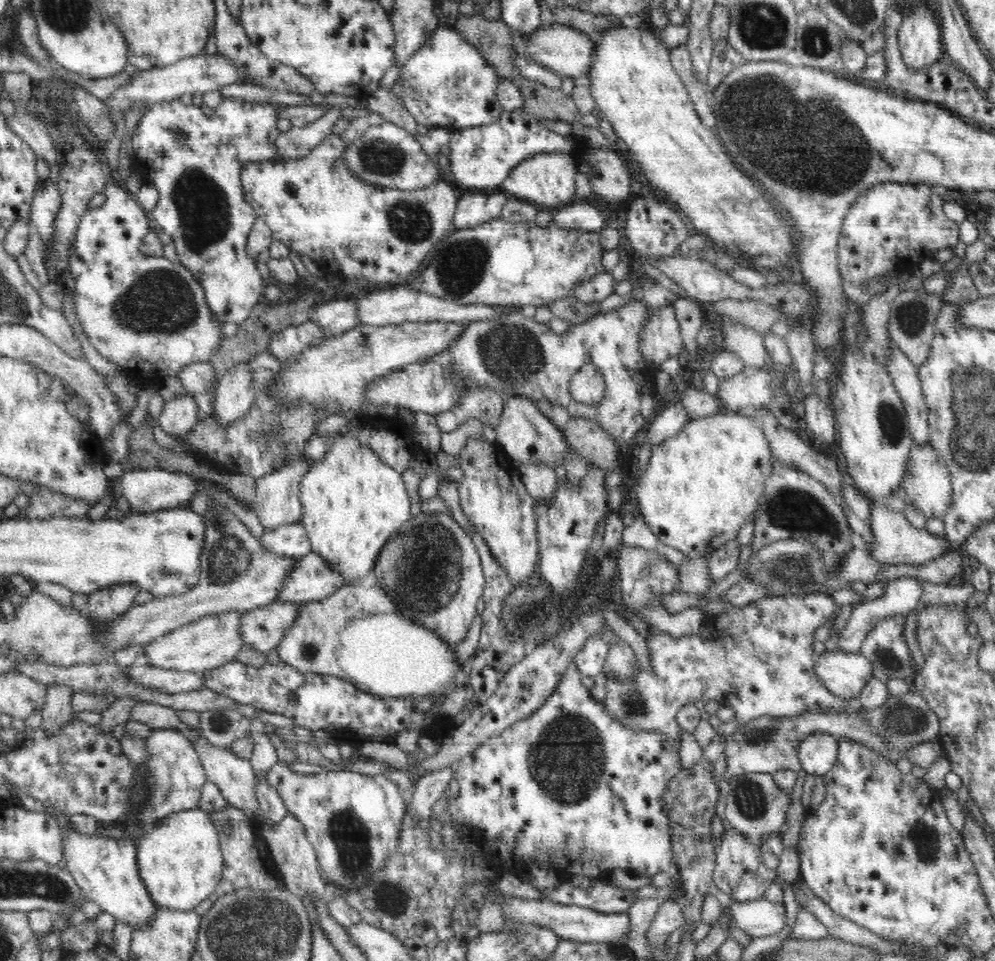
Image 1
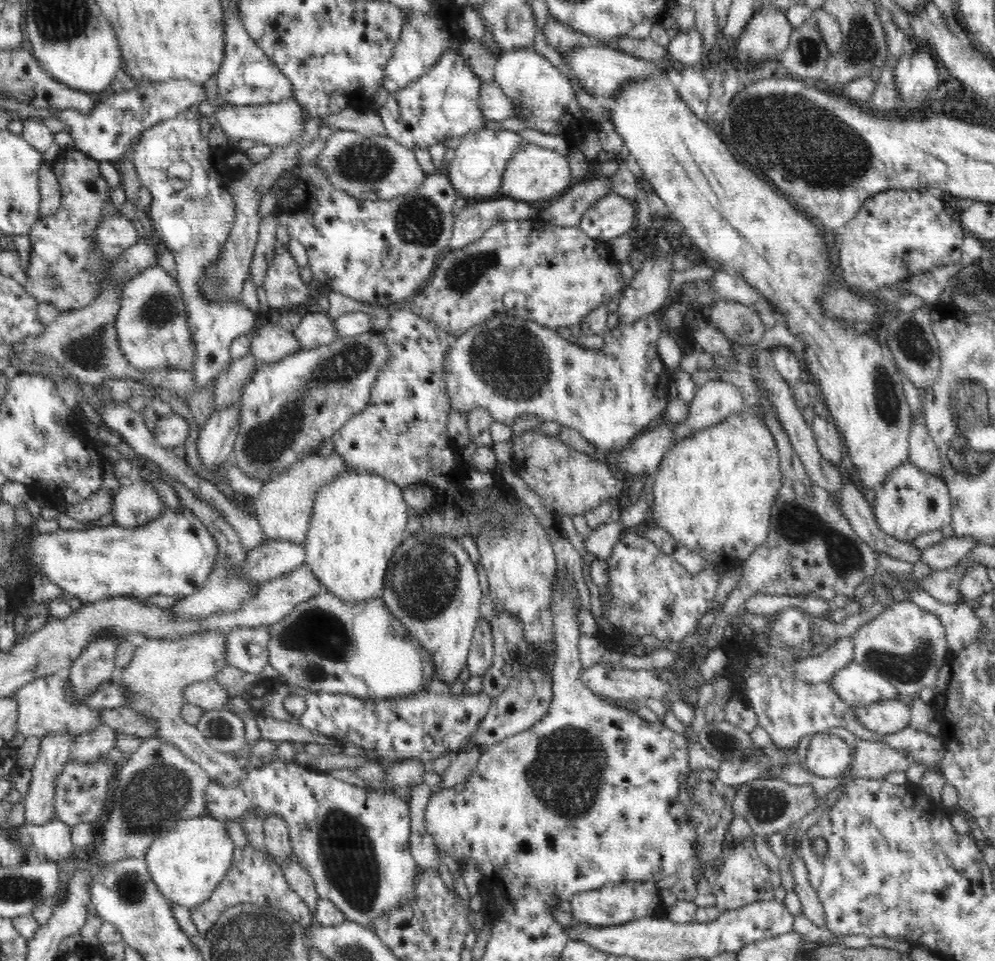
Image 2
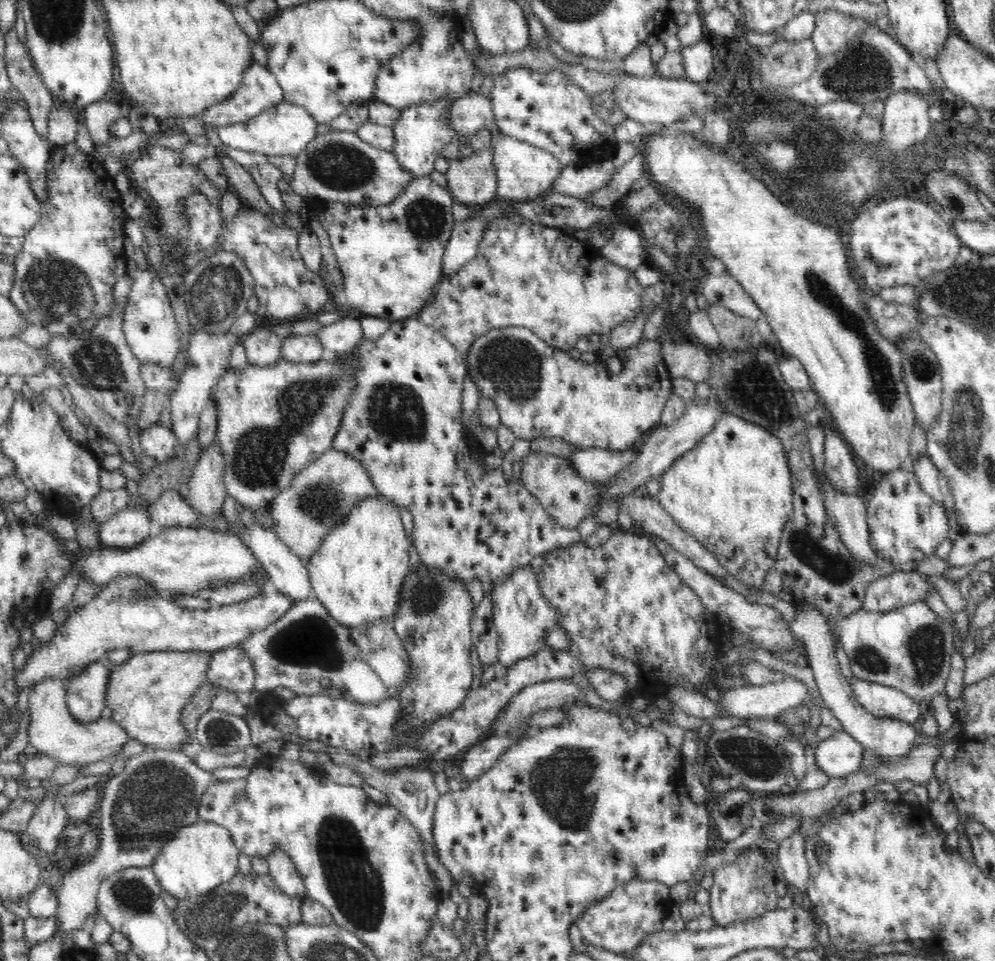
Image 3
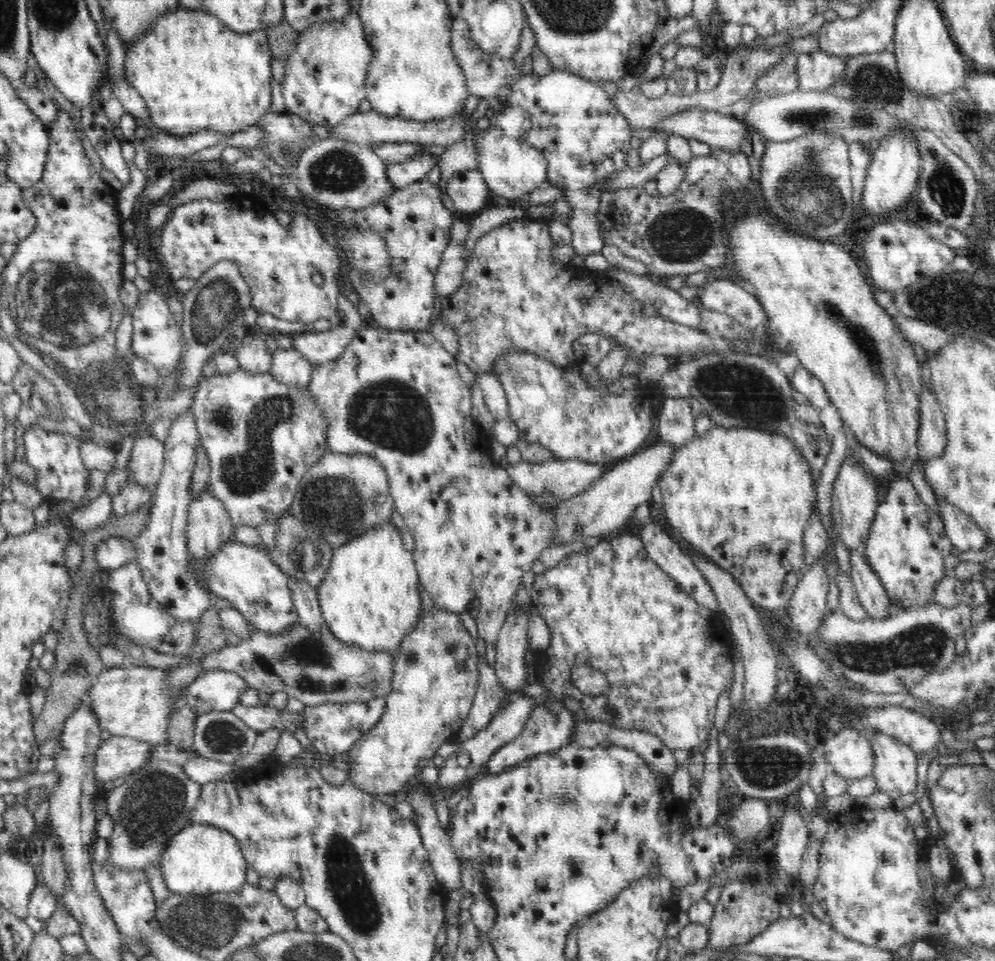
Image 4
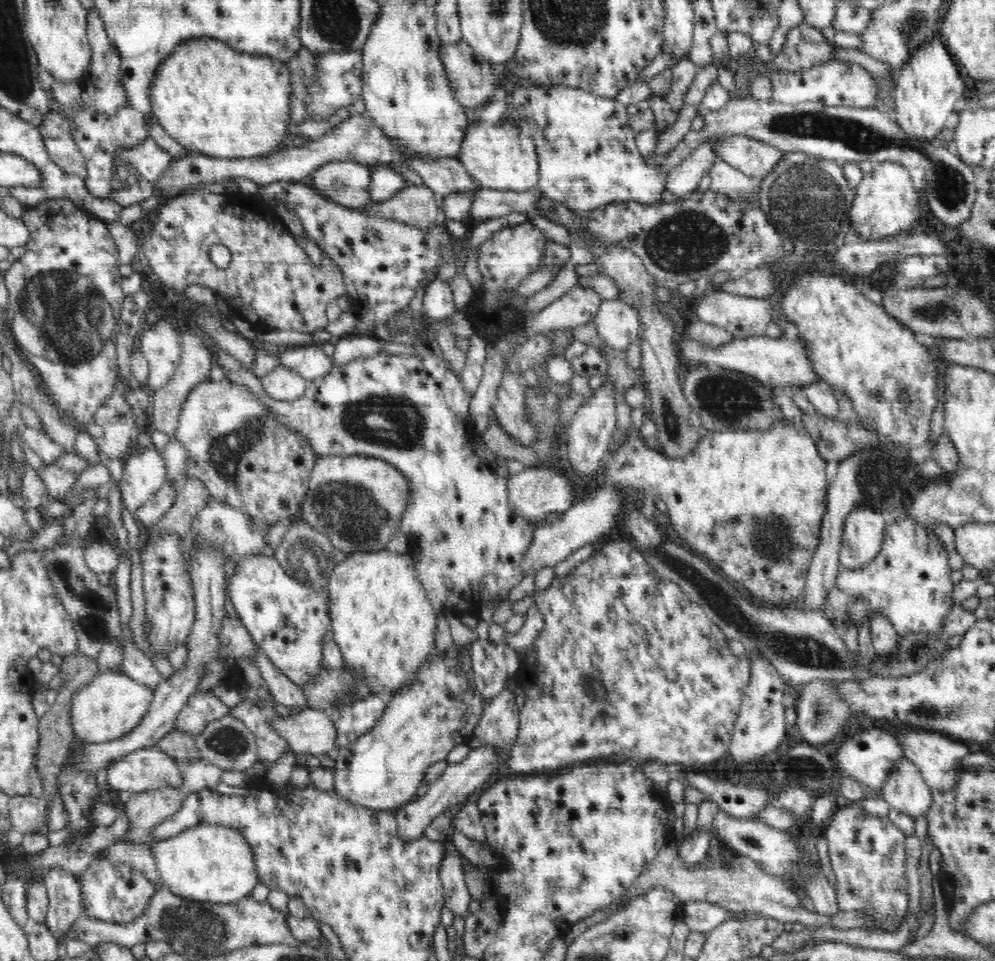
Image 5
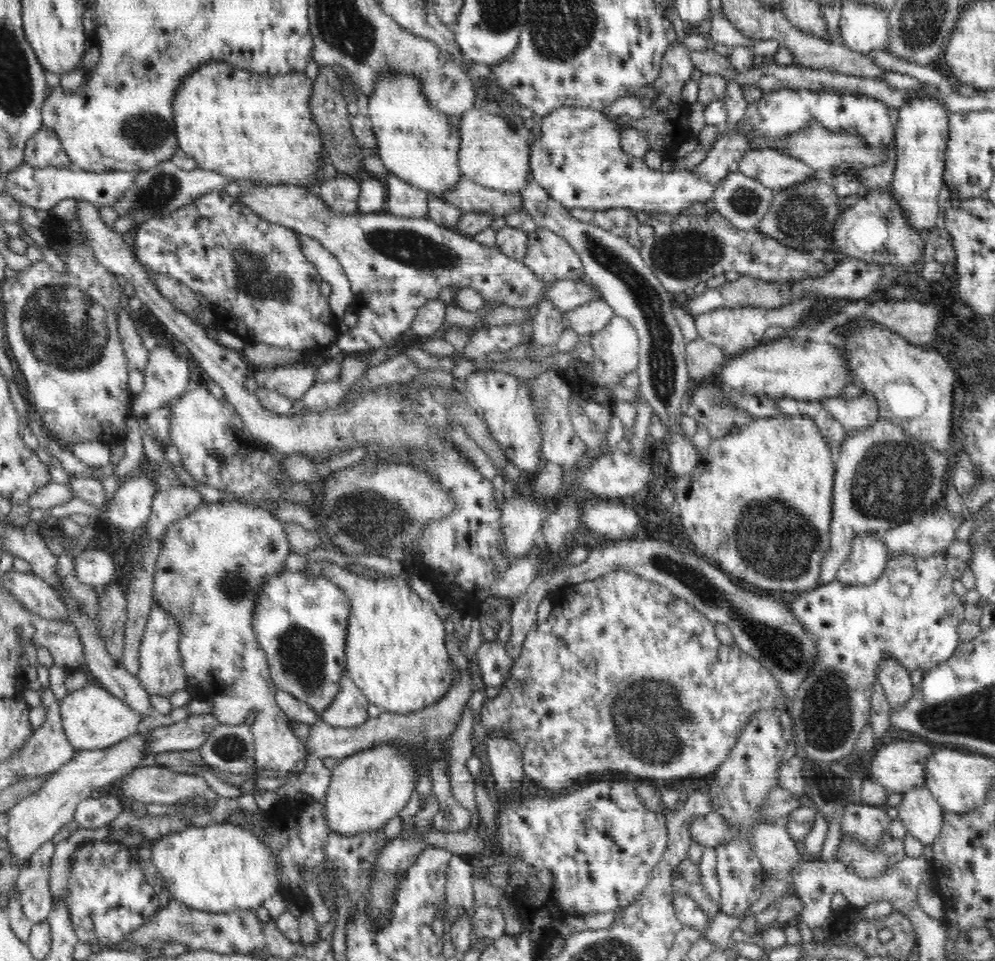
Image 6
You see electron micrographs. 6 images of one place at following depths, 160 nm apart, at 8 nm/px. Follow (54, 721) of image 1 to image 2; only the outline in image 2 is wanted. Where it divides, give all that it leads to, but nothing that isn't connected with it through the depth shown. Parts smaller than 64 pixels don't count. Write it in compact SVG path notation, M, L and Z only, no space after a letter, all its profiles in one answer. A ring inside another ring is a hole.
M46 733L40 739L38 757L31 768L31 783L29 784L28 795L25 797L24 802L26 824L44 826L44 824L56 820L56 809L54 809L54 796L56 796L55 780L70 759L72 740L74 740L74 737L70 733Z

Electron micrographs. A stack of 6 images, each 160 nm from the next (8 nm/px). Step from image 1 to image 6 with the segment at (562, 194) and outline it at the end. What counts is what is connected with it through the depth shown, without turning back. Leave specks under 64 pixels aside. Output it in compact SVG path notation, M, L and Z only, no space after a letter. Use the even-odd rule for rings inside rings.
M470 108L461 115L459 129L459 167L462 175L479 185L521 193L531 185L530 141L511 128L505 115L480 108Z

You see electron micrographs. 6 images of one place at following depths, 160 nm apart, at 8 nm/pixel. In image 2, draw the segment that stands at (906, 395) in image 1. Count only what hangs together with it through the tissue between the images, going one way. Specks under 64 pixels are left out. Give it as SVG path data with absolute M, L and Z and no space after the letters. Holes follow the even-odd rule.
M923 414L913 416L909 432L909 462L923 472L934 473L936 477L942 477L939 451L928 433Z

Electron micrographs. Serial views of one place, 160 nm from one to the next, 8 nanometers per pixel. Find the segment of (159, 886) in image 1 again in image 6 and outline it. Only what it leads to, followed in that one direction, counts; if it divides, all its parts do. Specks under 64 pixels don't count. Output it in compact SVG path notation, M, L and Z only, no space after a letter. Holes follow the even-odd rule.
M227 822L210 823L203 828L190 826L177 834L156 840L150 849L152 861L171 897L188 907L213 913L231 913L235 910L256 909L264 900L278 894L280 886L278 860L259 837L240 826Z

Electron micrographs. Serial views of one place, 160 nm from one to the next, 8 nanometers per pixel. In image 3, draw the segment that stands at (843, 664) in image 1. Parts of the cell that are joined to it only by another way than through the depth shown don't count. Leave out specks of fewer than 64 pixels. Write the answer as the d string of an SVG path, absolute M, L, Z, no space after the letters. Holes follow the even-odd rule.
M854 675L849 682L856 700L876 717L896 718L912 725L927 712L925 705L890 686L872 683Z

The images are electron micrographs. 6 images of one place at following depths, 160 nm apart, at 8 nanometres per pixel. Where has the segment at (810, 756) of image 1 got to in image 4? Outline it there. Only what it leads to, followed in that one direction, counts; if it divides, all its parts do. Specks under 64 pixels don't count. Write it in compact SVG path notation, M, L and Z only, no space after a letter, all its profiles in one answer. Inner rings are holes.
M844 728L834 737L826 738L825 759L833 767L834 772L847 779L859 779L873 772L874 755L868 739L855 728Z

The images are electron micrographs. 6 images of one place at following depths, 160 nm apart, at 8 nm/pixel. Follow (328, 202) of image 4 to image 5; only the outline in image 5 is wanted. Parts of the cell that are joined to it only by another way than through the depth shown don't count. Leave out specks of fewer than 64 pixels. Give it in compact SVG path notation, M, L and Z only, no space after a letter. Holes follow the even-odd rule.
M328 161L311 176L314 190L333 203L362 209L371 201L370 180L374 166L356 161Z

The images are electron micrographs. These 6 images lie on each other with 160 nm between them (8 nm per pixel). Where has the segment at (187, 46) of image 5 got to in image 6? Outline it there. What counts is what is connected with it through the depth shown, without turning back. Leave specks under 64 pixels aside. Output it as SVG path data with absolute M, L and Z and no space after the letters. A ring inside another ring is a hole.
M210 61L193 70L193 73L187 74L182 80L179 89L173 94L173 106L171 108L174 117L174 129L179 148L183 153L190 155L197 163L198 167L216 171L232 179L248 179L256 186L268 185L304 185L307 187L309 182L318 186L321 180L321 167L318 164L318 158L322 156L323 141L320 135L320 129L317 122L314 122L313 114L309 109L309 98L311 97L311 88L313 81L306 76L305 72L274 75L273 77L264 76L260 73L254 73L252 70L242 70L233 68L226 62Z

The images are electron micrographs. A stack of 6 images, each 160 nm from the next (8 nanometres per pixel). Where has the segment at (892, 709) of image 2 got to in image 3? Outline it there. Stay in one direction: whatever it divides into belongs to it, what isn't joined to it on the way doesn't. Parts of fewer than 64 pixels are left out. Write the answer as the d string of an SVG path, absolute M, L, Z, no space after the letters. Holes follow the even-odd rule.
M810 603L795 606L796 618L789 623L791 633L804 645L805 661L813 670L813 675L821 697L826 706L842 724L843 730L853 736L864 748L880 755L884 763L895 763L910 754L914 747L916 729L906 721L896 718L876 717L868 712L852 692L850 683L838 667L834 651L834 639L828 627L828 621L818 609Z

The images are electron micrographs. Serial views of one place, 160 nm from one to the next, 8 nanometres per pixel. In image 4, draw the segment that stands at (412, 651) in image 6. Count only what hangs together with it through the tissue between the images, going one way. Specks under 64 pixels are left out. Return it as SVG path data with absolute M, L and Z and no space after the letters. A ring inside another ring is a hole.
M388 520L333 549L330 566L327 566L324 580L316 592L326 625L339 641L358 645L364 650L395 654L400 641L417 625L418 617L422 614L419 576L413 553L406 550L400 534Z

